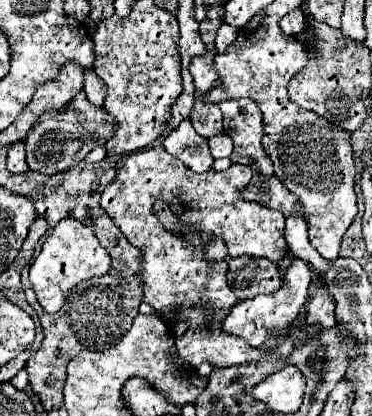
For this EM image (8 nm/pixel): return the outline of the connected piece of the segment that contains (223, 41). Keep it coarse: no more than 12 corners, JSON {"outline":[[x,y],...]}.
{"outline":[[221,24],[217,32],[217,52],[225,54],[233,44],[237,30]]}

